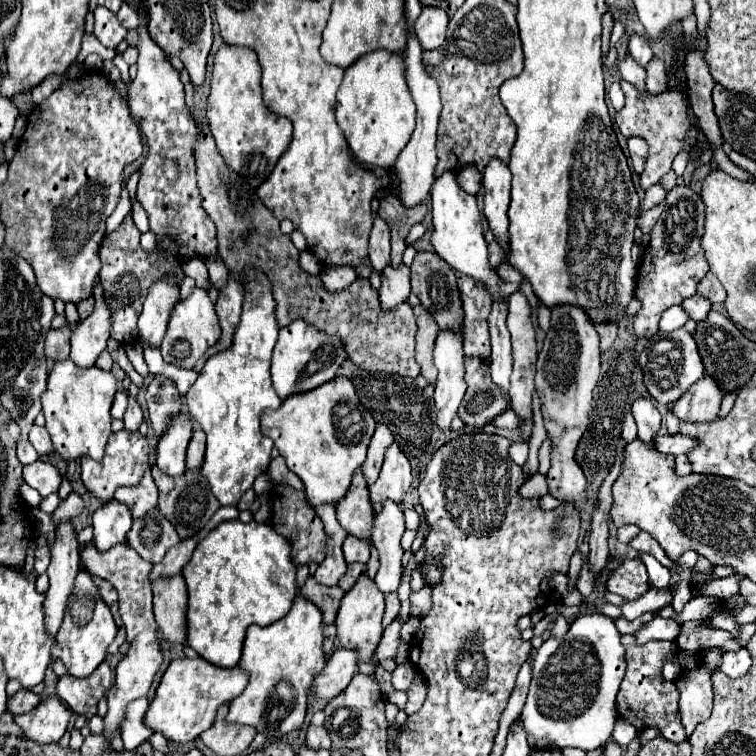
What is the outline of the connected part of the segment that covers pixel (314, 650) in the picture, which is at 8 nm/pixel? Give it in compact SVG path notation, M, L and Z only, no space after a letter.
M298 595L294 599L290 613L282 621L276 621L268 627L254 624L248 629L242 657L238 663L238 667L248 673L248 687L244 689L242 695L238 695L230 703L226 723L252 725L252 727L256 727L258 733L264 733L268 741L280 741L282 737L286 737L286 733L300 731L304 725L308 697L310 697L314 677L318 677L322 673L324 665L326 665L326 657L322 651L322 613L318 613L316 605L310 605L310 601L306 601Z

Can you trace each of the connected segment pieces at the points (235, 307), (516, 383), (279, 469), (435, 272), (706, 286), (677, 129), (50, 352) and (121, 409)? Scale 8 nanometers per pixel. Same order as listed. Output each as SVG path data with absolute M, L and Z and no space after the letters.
M230 275L226 289L218 295L218 301L216 301L216 315L218 315L218 321L222 327L220 343L216 347L208 349L204 357L194 367L194 371L199 373L206 360L232 345L232 337L234 337L234 331L236 331L236 327L240 323L240 315L242 315L242 299L244 299L242 287L238 287L238 283Z
M516 291L510 295L510 301L508 301L508 331L512 335L512 357L514 357L514 373L512 373L512 379L510 379L510 409L518 415L518 419L522 421L520 423L520 433L522 433L522 439L530 441L532 437L532 431L534 431L534 419L532 419L532 393L534 393L534 373L536 373L536 355L538 355L538 349L536 349L536 339L534 339L534 327L532 327L532 321L530 321L530 305L526 301L526 297Z
M282 457L272 459L272 463L270 463L270 467L268 467L268 475L270 475L276 483L288 483L288 485L292 485L292 487L296 487L296 489L302 489L302 483L298 481L298 477L296 477L294 473L288 471L286 461L284 461Z
M428 251L418 253L410 269L412 269L412 293L430 311L440 331L454 331L462 335L464 333L464 309L462 309L462 299L460 299L460 291L456 285L454 269L446 261L442 261L436 253L428 253Z
M706 273L704 275L704 279L698 285L698 293L702 297L710 299L712 303L724 303L724 299L726 299L726 291L724 291L722 283L712 273Z
M620 81L620 85L626 95L624 109L616 113L616 123L620 127L620 133L624 137L642 137L642 139L646 139L646 143L650 147L650 153L646 159L646 169L640 175L640 185L646 191L654 183L658 183L662 179L662 175L666 175L670 171L672 161L674 161L676 153L680 151L684 135L690 127L688 107L684 101L684 93L680 89L668 89L668 93L642 97L628 81Z
M64 327L60 331L50 331L46 337L44 353L52 361L66 361L70 353L70 327Z
M118 391L116 397L114 397L114 405L112 405L112 417L122 419L124 413L126 413L126 407L128 407L128 395Z

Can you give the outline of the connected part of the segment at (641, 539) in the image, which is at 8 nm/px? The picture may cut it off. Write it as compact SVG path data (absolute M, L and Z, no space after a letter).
M640 533L636 539L632 539L630 541L630 547L632 549L636 549L638 553L650 553L652 557L656 557L664 567L668 567L668 569L676 569L678 573L682 573L682 571L686 571L686 567L682 567L682 565L676 565L676 563L672 563L668 557L666 557L666 553L664 553L664 549L648 535L648 533Z

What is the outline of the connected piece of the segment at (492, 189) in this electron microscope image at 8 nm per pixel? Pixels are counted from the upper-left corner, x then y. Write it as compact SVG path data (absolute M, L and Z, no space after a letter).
M494 157L484 169L484 215L500 241L502 249L506 249L506 225L508 225L508 203L510 203L510 181L512 173L508 165L504 165L498 157Z

